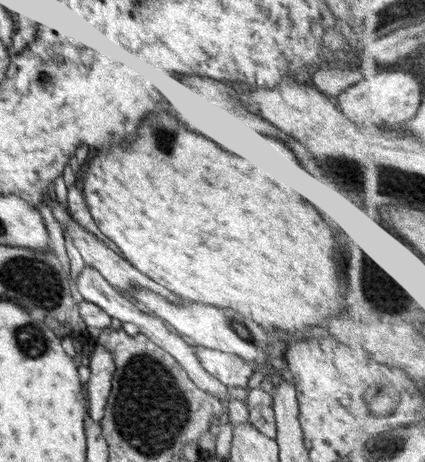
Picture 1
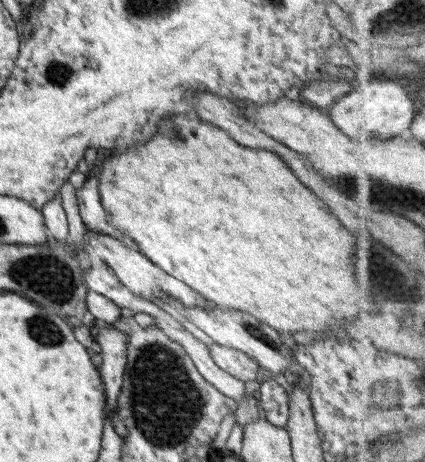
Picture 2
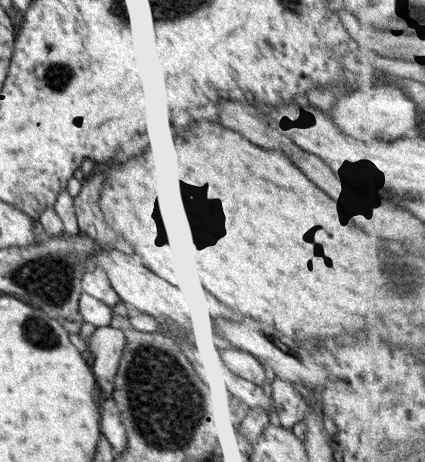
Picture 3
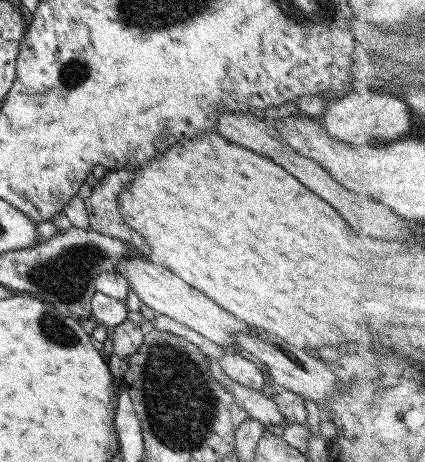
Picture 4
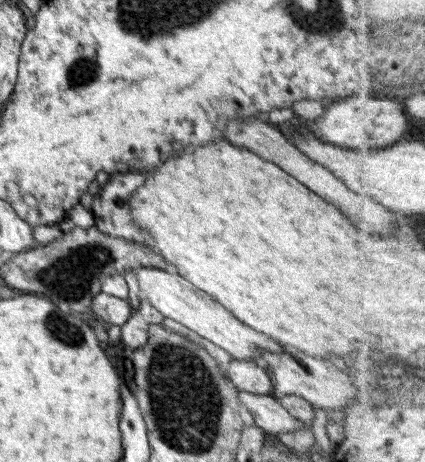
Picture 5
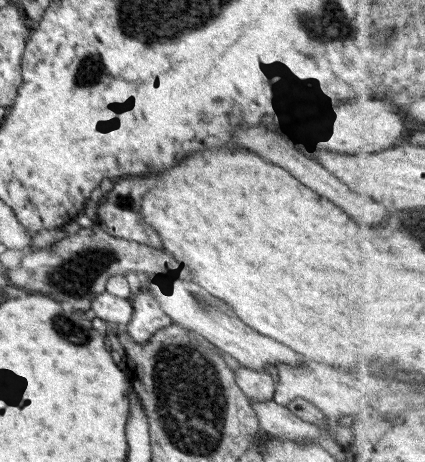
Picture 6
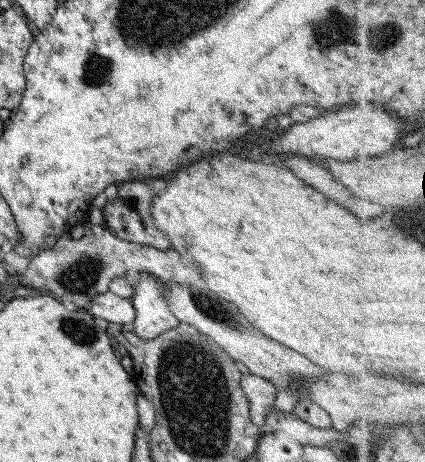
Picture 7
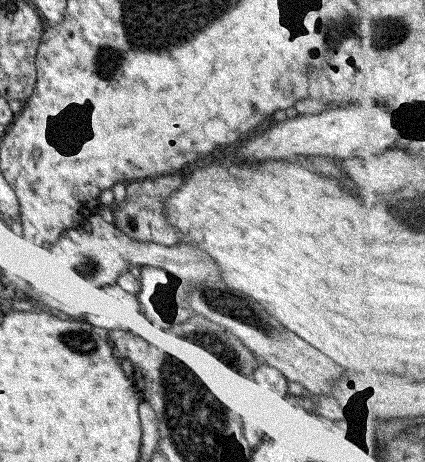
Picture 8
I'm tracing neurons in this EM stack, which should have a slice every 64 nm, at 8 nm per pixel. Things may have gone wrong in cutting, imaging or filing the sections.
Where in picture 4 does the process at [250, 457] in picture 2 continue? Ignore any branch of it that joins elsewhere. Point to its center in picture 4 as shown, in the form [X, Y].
[274, 458]

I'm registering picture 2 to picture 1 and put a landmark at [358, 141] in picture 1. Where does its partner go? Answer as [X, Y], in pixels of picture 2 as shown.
[351, 150]

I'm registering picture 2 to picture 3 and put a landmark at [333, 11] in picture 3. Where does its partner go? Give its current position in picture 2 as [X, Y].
[330, 12]

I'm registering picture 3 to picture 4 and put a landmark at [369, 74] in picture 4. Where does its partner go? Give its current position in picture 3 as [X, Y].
[371, 74]

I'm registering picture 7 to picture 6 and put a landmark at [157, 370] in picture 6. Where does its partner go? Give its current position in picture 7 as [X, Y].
[157, 370]

